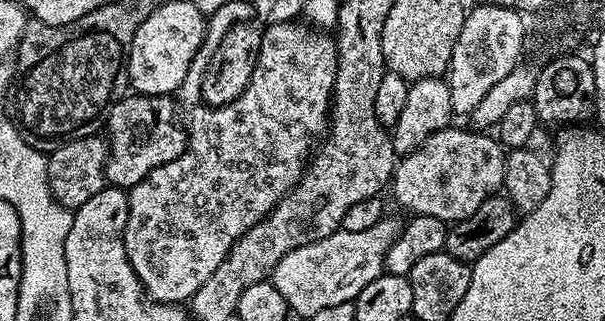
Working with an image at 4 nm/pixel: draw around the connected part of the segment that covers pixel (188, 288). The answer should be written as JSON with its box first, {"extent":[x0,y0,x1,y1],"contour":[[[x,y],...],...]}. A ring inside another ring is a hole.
{"extent":[123,21,339,304],"contour":[[[298,21],[273,22],[264,29],[252,78],[244,91],[227,106],[200,104],[200,95],[195,92],[178,95],[178,105],[185,111],[187,151],[181,156],[177,156],[177,160],[169,160],[169,164],[161,164],[161,168],[153,168],[153,172],[149,172],[149,176],[145,176],[145,180],[141,180],[141,184],[130,187],[127,196],[129,200],[129,220],[123,229],[125,252],[129,256],[129,264],[133,264],[133,272],[141,280],[144,292],[154,302],[183,304],[191,299],[199,291],[201,284],[205,284],[205,280],[209,280],[209,276],[213,276],[213,272],[217,272],[219,265],[227,259],[227,253],[233,248],[236,240],[245,232],[249,232],[249,228],[253,228],[253,224],[257,224],[262,218],[267,217],[272,208],[283,197],[291,193],[292,188],[296,186],[299,178],[303,175],[303,171],[307,169],[309,159],[316,149],[317,143],[328,133],[329,115],[335,92],[337,68],[339,67],[339,47],[336,39],[330,33],[324,32],[322,29],[312,28],[307,24],[299,25]],[[211,194],[223,195],[219,199],[215,199]]]}

